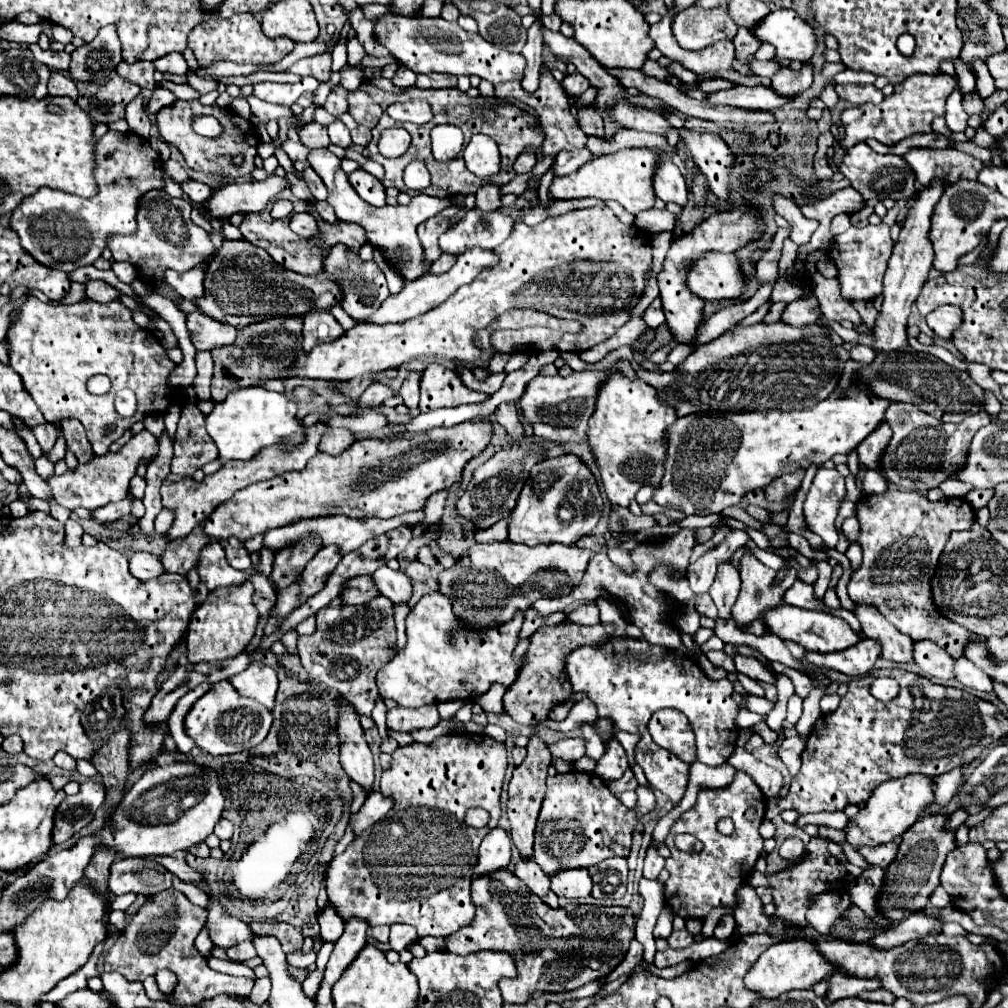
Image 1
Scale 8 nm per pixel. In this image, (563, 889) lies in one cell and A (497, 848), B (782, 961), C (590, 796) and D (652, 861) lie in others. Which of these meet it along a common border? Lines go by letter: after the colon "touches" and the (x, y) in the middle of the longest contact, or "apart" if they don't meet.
A: apart
B: apart
C: touches (568, 868)
D: apart

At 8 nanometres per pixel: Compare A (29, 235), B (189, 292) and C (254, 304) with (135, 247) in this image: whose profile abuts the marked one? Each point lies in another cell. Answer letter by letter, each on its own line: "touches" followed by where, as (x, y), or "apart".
A: touches (135, 216)
B: touches (179, 271)
C: touches (210, 257)

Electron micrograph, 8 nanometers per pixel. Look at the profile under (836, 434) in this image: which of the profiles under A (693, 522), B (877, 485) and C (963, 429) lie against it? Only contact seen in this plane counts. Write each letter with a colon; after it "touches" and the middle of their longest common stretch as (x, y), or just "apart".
A: touches (704, 514)
B: apart
C: touches (885, 410)

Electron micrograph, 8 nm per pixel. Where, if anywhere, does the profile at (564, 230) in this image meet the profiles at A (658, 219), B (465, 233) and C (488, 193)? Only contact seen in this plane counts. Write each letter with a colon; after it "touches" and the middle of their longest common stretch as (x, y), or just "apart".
A: touches (641, 230)
B: touches (506, 237)
C: apart

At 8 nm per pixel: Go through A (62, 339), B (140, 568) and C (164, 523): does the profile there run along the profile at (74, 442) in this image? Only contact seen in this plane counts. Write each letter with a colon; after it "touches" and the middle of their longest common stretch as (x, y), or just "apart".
A: touches (84, 430)
B: apart
C: apart

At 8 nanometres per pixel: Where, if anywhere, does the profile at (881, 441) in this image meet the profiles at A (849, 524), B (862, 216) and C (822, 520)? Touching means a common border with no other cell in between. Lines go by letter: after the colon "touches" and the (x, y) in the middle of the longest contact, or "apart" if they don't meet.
A: apart
B: apart
C: apart

